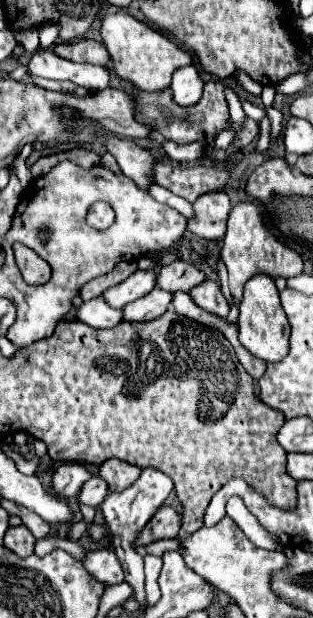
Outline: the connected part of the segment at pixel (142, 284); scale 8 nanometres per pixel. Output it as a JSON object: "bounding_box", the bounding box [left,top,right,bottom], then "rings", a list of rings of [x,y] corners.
{"bounding_box":[103,260,159,308],"rings":[[[159,260],[153,268],[147,268],[145,272],[137,270],[133,272],[133,276],[129,276],[129,280],[123,280],[121,284],[109,288],[103,298],[109,302],[109,306],[113,308],[123,308],[125,304],[143,298],[145,294],[149,294],[155,286],[157,286],[157,268],[159,268]]]}

